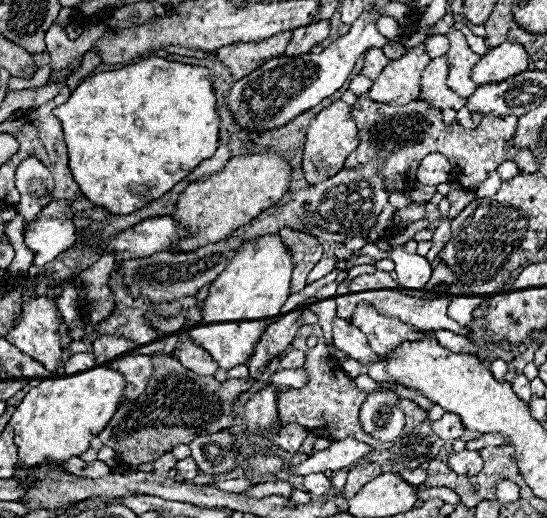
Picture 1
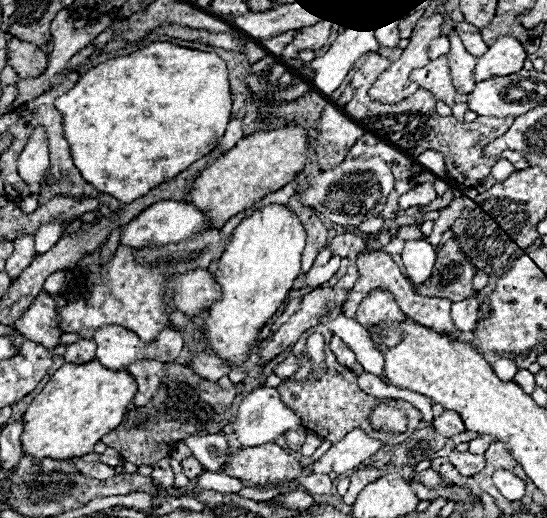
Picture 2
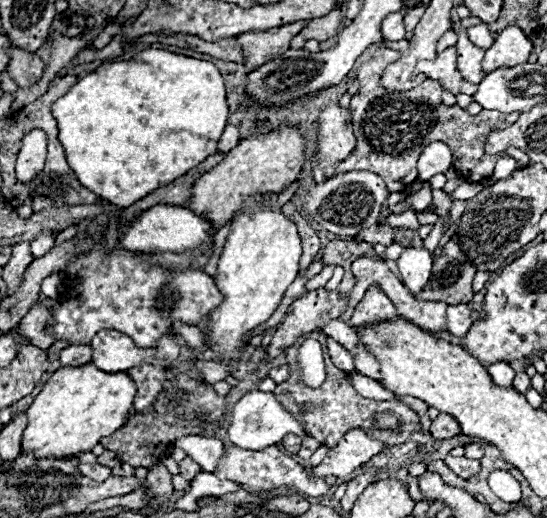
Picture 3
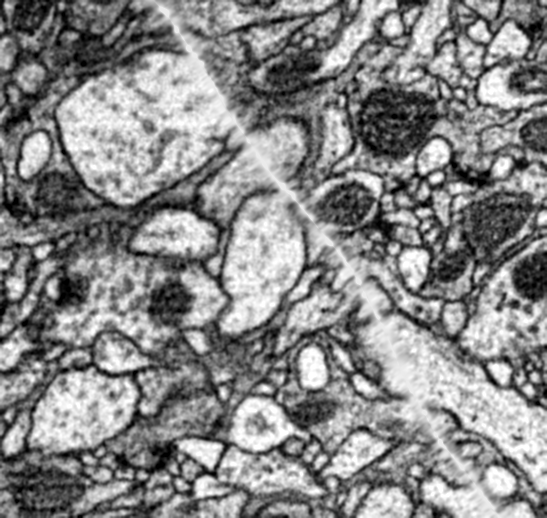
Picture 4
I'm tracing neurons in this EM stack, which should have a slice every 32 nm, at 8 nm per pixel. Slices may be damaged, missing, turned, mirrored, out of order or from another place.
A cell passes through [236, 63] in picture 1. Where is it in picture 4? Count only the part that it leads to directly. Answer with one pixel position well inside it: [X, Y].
[264, 41]

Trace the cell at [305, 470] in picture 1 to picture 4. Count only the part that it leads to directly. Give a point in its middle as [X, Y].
[362, 448]

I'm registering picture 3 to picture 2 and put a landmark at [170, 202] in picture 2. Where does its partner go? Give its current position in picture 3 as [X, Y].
[165, 208]

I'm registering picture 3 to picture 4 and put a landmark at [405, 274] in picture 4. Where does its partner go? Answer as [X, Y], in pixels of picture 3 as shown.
[407, 277]

